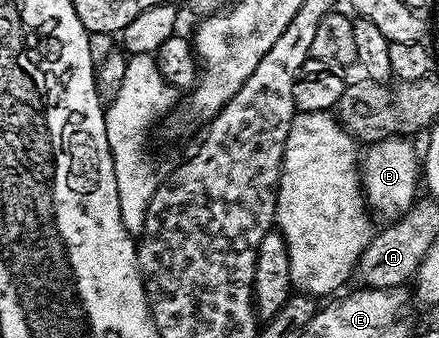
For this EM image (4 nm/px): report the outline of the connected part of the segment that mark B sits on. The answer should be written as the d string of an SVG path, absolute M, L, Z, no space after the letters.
M406 137L379 139L365 148L360 159L362 193L366 197L367 208L377 218L379 215L386 225L408 214L420 195L420 151L410 143L413 142Z

